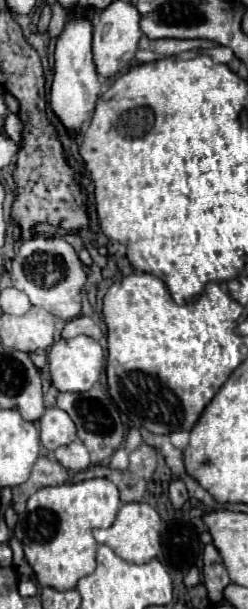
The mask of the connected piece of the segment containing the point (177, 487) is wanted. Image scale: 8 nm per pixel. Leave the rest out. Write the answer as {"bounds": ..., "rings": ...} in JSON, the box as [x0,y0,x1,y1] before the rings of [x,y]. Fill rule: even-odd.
{"bounds":[169,479,189,509],"rings":[[[175,479],[175,481],[169,485],[169,499],[171,499],[173,509],[181,509],[181,507],[187,503],[189,493],[187,493],[187,489],[185,489],[185,485],[183,485],[181,479]]]}

